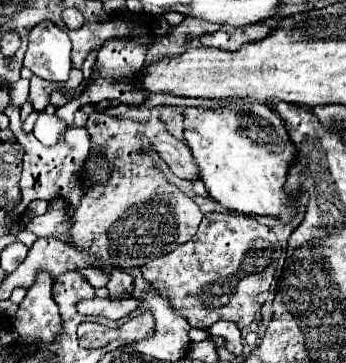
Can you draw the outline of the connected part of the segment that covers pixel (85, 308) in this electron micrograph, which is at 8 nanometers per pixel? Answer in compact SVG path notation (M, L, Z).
M92 298L92 300L82 300L76 305L80 314L92 314L92 316L104 316L110 320L120 320L130 316L140 308L140 300L136 298Z

